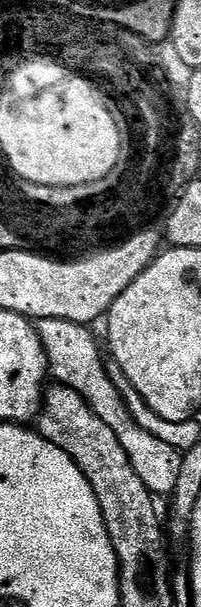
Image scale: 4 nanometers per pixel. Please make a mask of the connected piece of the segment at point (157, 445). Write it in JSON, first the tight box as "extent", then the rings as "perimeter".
{"extent":[35,319,183,495],"perimeter":[[[63,319],[40,320],[35,327],[48,355],[50,375],[58,383],[65,384],[80,393],[94,413],[114,430],[137,476],[140,476],[141,481],[153,495],[172,495],[175,486],[178,485],[183,454],[173,446],[155,438],[132,420],[121,393],[112,378],[108,376],[105,356],[102,347],[100,350],[91,332],[93,330],[88,325]]]}

